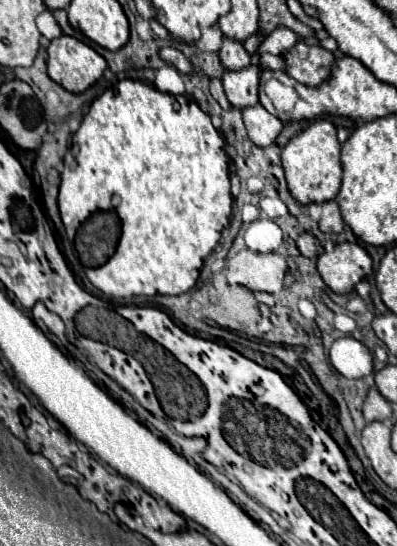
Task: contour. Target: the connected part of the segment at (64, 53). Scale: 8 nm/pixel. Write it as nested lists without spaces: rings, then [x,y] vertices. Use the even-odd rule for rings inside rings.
[[[61,36],[49,42],[49,76],[69,92],[85,92],[95,84],[107,62],[91,46],[73,36]]]

